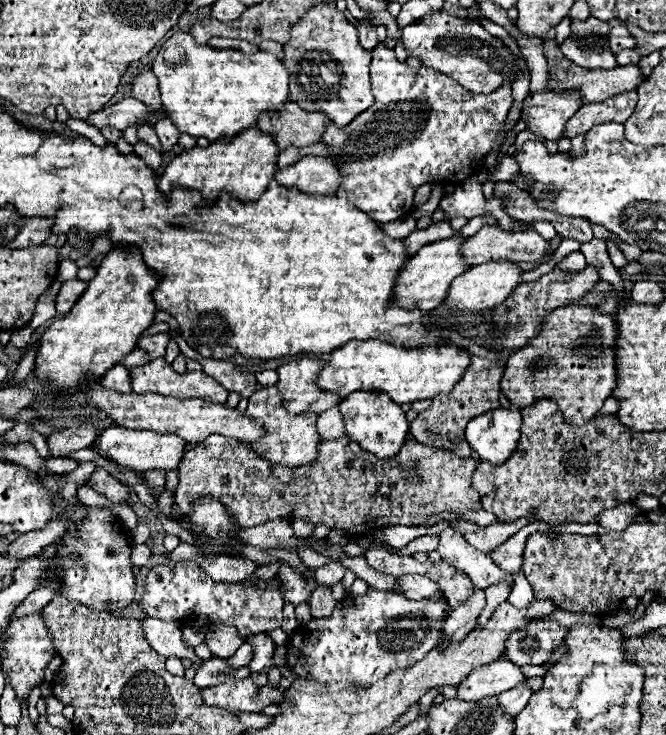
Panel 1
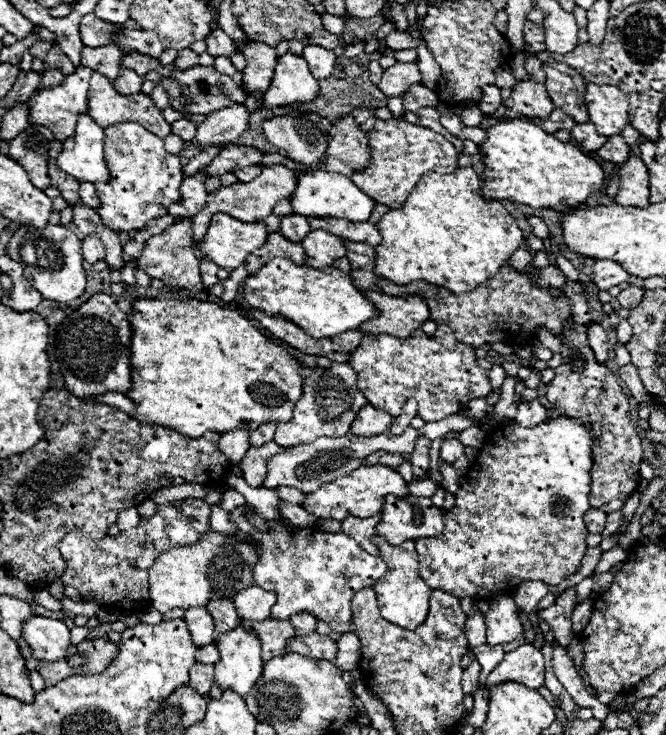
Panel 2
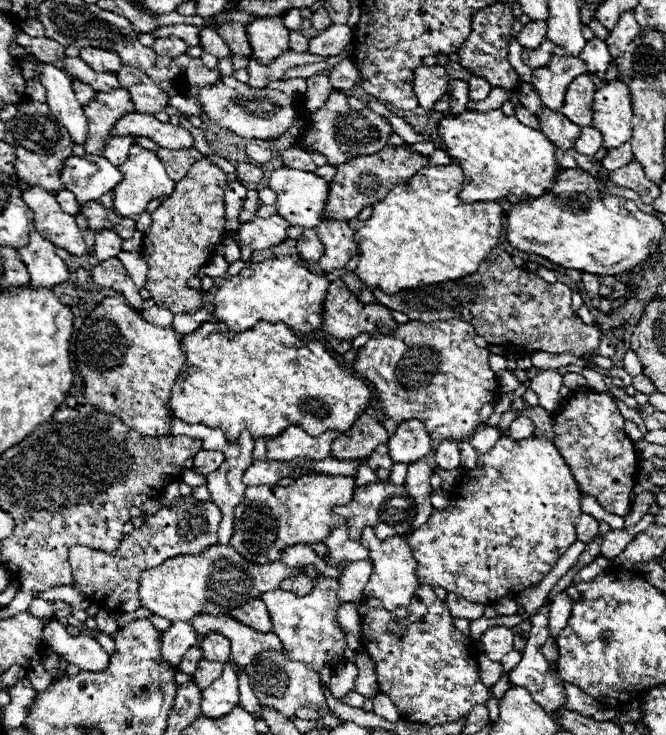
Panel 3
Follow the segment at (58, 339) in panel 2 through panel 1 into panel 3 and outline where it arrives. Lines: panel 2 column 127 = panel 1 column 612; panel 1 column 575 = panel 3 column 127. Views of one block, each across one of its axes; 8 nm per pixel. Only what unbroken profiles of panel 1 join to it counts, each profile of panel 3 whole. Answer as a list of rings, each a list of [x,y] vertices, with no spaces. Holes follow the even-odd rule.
[[[104,298],[80,326],[74,356],[84,378],[84,396],[102,412],[120,416],[142,436],[168,436],[172,424],[170,388],[184,366],[180,334],[154,326],[138,316],[122,298]]]

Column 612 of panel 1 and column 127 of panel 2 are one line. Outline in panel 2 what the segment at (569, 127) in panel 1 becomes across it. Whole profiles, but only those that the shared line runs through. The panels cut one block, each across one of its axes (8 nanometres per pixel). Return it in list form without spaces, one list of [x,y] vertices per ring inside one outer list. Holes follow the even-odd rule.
[[[94,72],[92,78],[90,78],[90,90],[88,90],[88,112],[90,116],[94,116],[94,120],[98,120],[98,124],[102,124],[104,128],[106,126],[114,126],[118,122],[138,122],[142,126],[146,126],[150,132],[154,132],[156,136],[162,136],[166,138],[170,134],[170,124],[166,124],[166,120],[162,118],[162,112],[154,106],[152,98],[144,92],[138,92],[138,94],[132,94],[132,96],[122,96],[118,94],[110,80],[104,78],[102,74]]]

